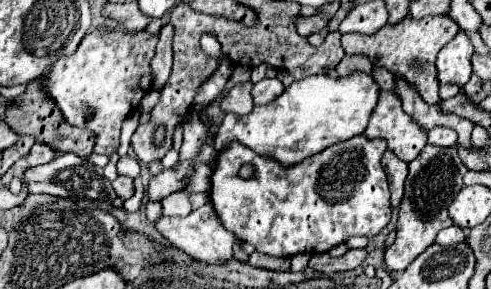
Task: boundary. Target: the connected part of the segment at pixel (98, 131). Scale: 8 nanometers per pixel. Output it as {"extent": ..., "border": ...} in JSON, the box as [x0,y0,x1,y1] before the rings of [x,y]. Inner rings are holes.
{"extent":[41,31,157,155],"border":[[[103,31],[87,33],[81,47],[69,59],[59,59],[41,85],[47,97],[59,107],[65,123],[89,129],[95,135],[93,153],[111,155],[119,147],[121,123],[135,111],[141,97],[151,89],[151,59],[157,37],[139,31]]]}

